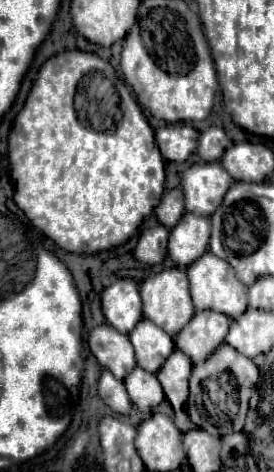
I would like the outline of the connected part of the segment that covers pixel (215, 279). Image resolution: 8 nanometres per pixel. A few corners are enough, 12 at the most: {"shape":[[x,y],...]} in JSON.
{"shape":[[207,251],[187,269],[197,311],[237,317],[247,287]]}

